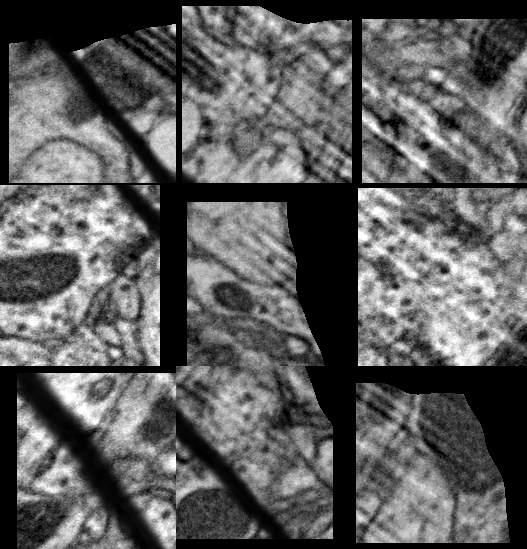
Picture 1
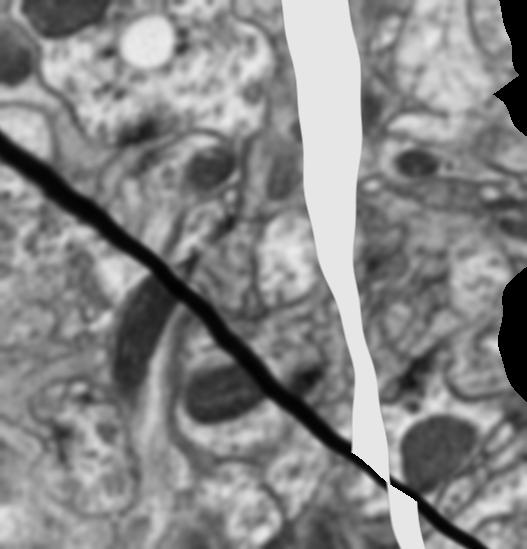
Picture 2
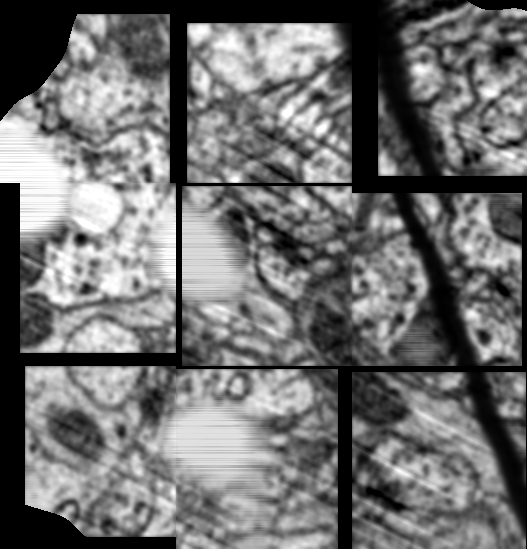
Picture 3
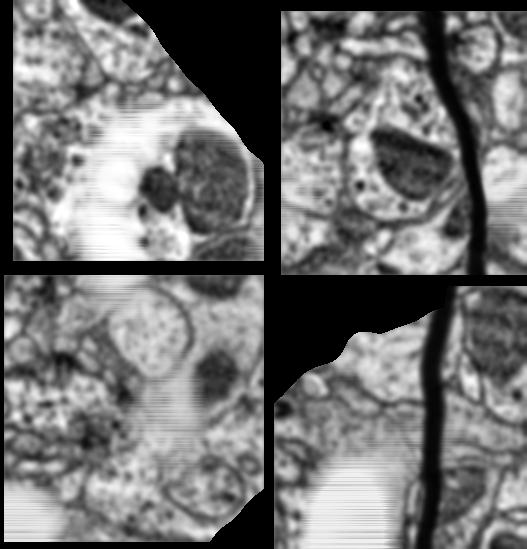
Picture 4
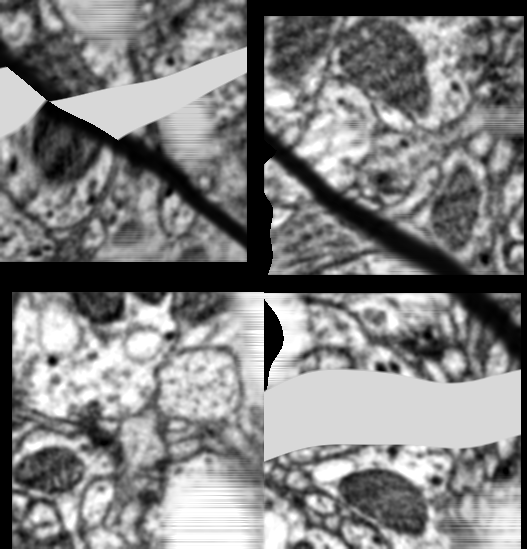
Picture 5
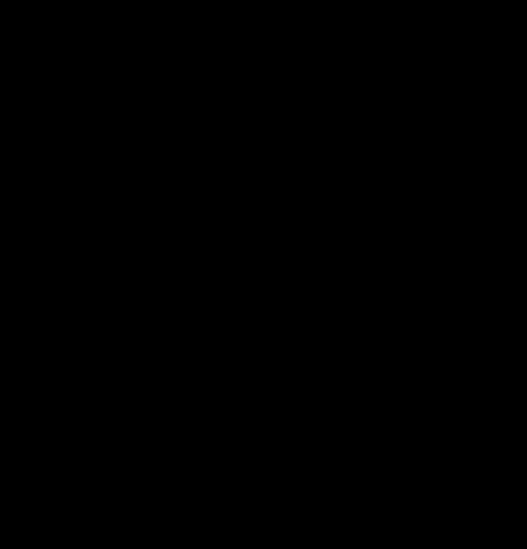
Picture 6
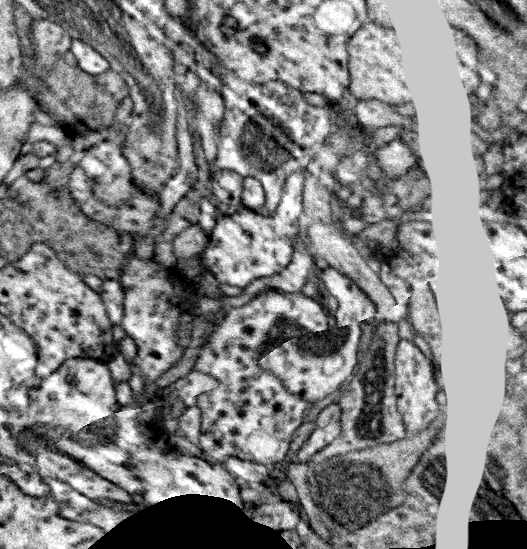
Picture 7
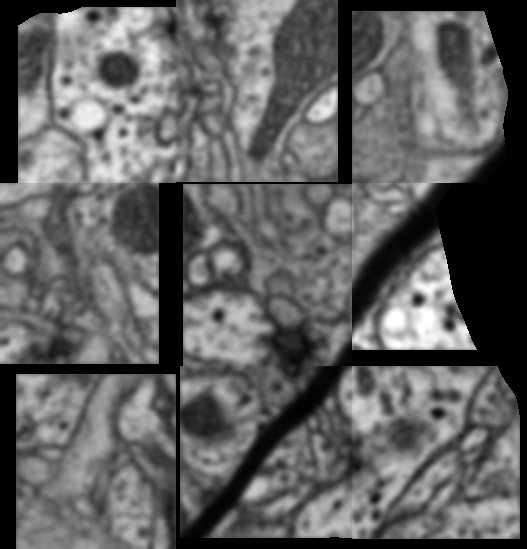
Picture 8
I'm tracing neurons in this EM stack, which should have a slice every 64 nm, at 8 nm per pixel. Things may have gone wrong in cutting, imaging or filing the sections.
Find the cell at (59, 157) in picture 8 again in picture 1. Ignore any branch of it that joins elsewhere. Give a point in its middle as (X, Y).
(59, 176)

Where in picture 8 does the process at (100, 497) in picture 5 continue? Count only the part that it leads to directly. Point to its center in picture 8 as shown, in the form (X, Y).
(231, 326)

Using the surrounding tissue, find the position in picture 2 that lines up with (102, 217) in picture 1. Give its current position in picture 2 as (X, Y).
(268, 352)

